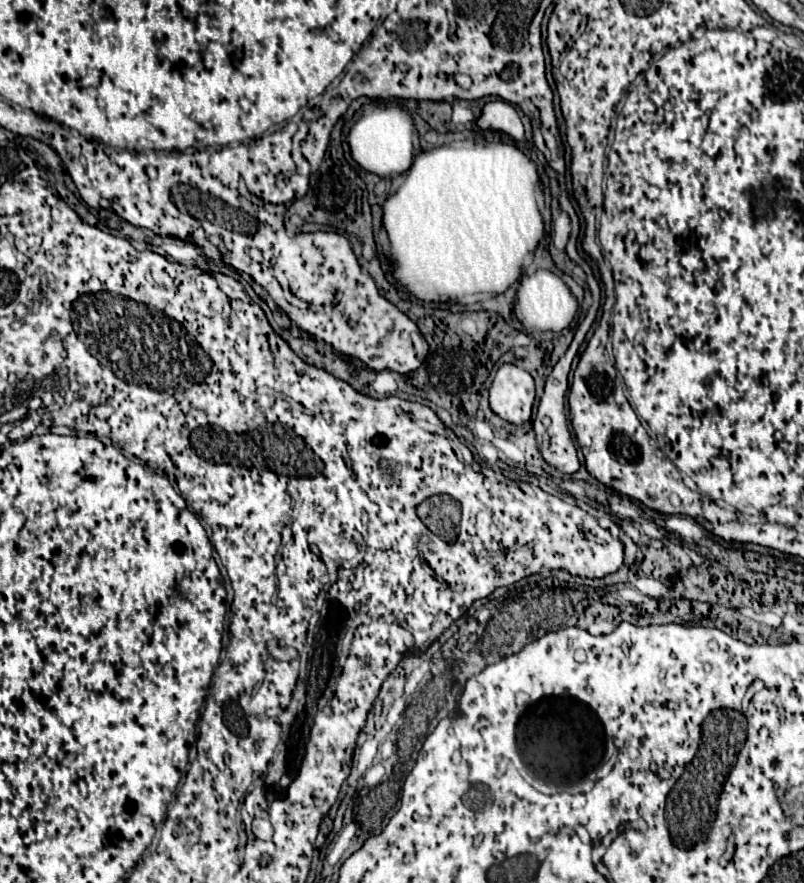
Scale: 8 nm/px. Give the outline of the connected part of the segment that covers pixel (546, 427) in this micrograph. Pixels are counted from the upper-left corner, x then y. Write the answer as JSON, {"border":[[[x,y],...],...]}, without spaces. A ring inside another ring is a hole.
{"border":[[[560,359],[546,379],[546,389],[544,389],[544,395],[538,405],[538,415],[534,419],[534,431],[536,431],[538,449],[540,449],[542,457],[546,459],[546,463],[554,465],[560,473],[572,475],[580,469],[580,461],[578,461],[578,453],[576,453],[576,446],[568,426],[565,408],[569,371],[570,369],[562,369],[562,359]]]}

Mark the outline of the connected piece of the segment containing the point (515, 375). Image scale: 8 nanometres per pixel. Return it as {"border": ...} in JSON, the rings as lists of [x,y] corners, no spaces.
{"border":[[[504,363],[494,381],[492,381],[492,411],[510,421],[510,423],[526,423],[530,421],[532,415],[532,405],[534,405],[534,379],[532,375],[514,365],[514,363]]]}

